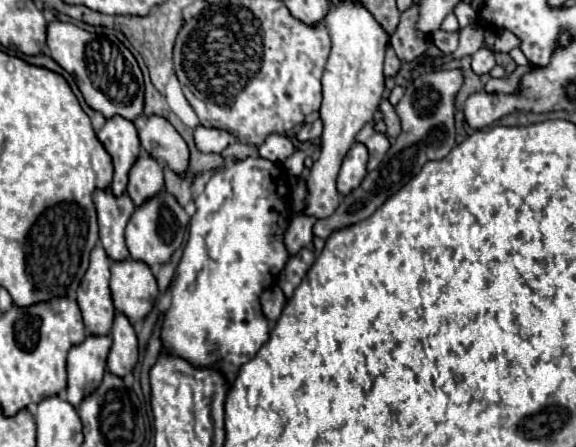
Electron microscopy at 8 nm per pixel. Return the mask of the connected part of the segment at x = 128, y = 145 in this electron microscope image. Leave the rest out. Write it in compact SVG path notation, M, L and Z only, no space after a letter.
M112 117L106 121L102 131L98 133L100 143L112 157L114 165L114 181L112 181L112 193L116 197L126 193L128 187L128 175L132 165L140 157L140 139L134 123L126 121L124 117Z

